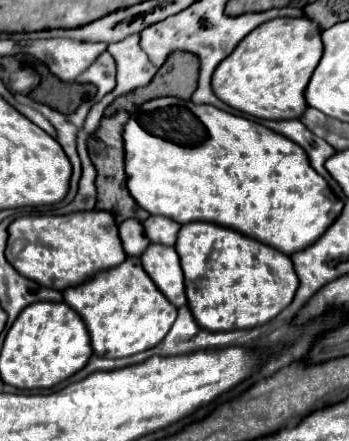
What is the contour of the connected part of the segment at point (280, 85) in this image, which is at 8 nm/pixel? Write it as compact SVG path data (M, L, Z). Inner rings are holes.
M275 18L271 22L261 24L253 32L249 32L237 48L217 66L213 72L213 92L219 96L225 104L247 112L257 118L267 120L289 120L289 118L301 118L307 102L305 102L305 88L309 84L309 78L313 70L317 68L323 54L321 44L321 30L319 26L309 18Z

